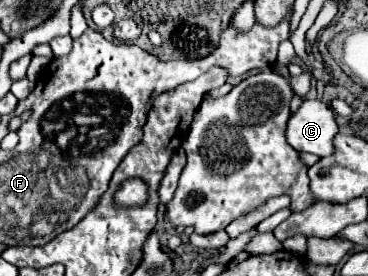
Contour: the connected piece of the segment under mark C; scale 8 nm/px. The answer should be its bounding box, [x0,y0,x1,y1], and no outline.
[285,100,339,156]

